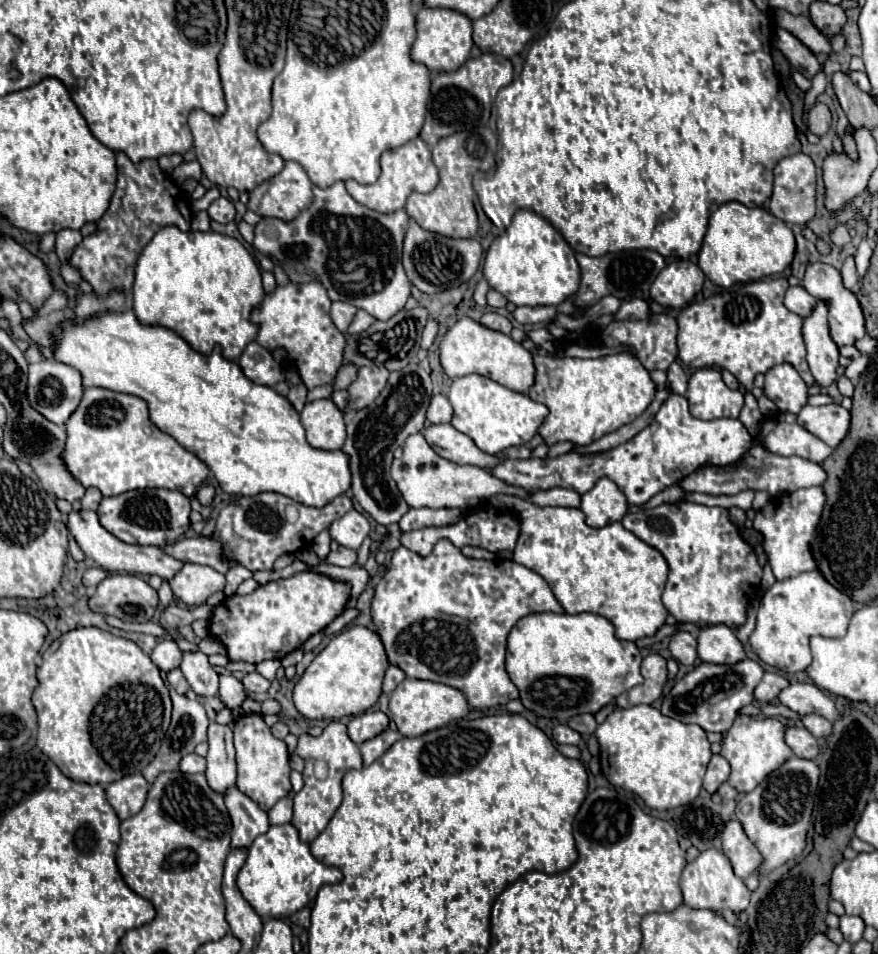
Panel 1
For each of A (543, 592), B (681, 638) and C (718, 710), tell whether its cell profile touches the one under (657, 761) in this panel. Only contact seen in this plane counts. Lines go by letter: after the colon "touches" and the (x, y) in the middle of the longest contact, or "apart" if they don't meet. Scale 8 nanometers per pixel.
A: apart
B: apart
C: touches (681, 721)

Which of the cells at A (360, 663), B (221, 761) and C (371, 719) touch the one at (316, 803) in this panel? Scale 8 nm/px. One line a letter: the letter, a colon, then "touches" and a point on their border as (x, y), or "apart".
A: touches (332, 719)
B: apart
C: touches (349, 736)

